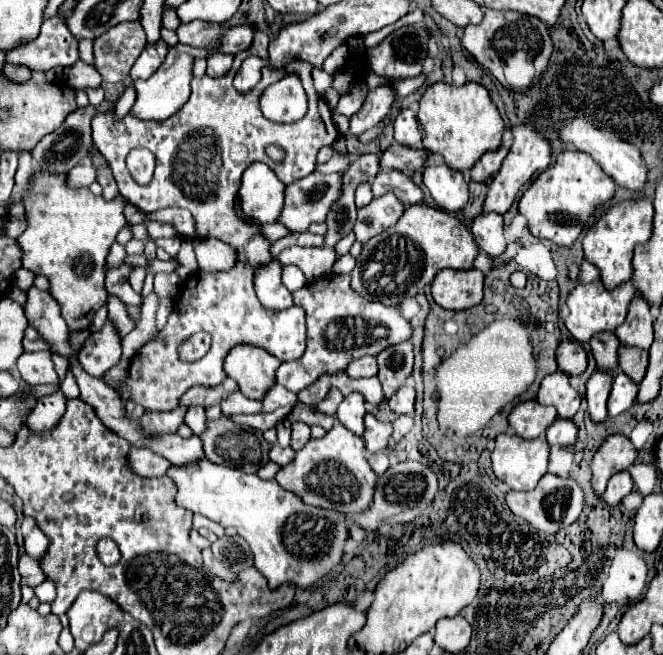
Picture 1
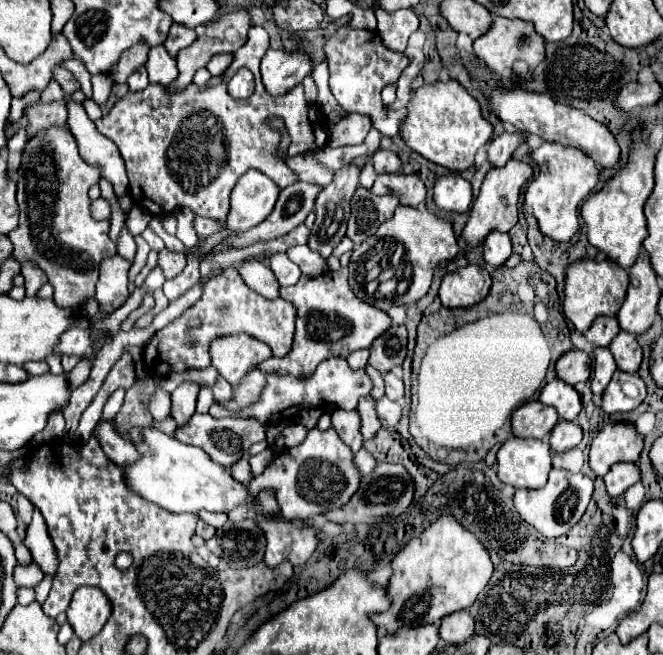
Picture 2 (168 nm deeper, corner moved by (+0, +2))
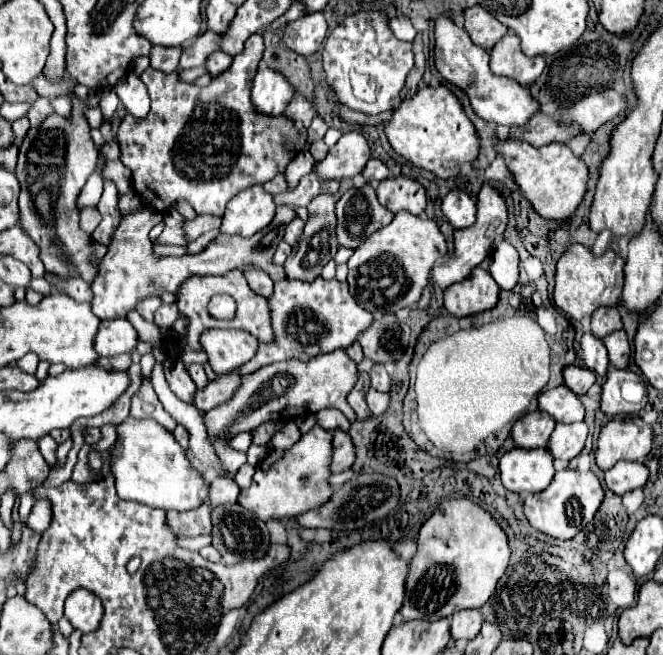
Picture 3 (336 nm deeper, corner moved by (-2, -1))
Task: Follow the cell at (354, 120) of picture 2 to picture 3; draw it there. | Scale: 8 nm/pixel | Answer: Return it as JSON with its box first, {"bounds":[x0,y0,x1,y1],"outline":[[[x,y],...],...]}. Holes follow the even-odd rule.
{"bounds":[314,132,370,180],"outline":[[[346,132],[334,148],[328,150],[322,162],[314,162],[314,172],[320,180],[342,180],[352,178],[362,172],[370,158],[368,142],[358,132]]]}

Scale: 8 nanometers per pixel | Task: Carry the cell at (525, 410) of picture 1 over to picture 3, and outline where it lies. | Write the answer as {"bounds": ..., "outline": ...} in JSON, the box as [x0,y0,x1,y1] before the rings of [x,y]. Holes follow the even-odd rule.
{"bounds":[512,410,554,448],"outline":[[[536,410],[524,414],[522,418],[518,418],[518,422],[514,422],[512,440],[520,448],[546,448],[552,430],[554,420],[548,414]]]}

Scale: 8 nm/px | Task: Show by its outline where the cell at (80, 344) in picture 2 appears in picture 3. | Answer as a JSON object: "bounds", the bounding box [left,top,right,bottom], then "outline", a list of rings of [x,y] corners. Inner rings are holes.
{"bounds":[94,318,140,356],"outline":[[[114,318],[100,322],[94,348],[98,356],[118,356],[124,352],[132,352],[138,342],[140,336],[136,328],[126,318]]]}

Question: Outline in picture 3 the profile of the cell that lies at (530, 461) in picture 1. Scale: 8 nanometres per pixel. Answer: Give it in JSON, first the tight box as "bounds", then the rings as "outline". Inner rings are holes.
{"bounds":[500,448,554,492],"outline":[[[512,448],[500,458],[502,484],[510,492],[542,492],[554,478],[552,456],[548,450]]]}

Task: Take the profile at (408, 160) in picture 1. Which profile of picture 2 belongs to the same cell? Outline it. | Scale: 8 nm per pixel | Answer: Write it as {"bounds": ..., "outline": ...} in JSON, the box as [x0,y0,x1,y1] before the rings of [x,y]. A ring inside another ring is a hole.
{"bounds":[372,149,402,173],"outline":[[[378,149],[372,157],[372,163],[378,173],[398,173],[402,169],[402,161],[394,151]]]}

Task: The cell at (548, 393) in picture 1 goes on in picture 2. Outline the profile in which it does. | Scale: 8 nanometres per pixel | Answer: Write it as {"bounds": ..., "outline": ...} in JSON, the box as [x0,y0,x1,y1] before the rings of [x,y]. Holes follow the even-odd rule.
{"bounds":[540,377,582,421],"outline":[[[558,377],[552,379],[550,383],[546,383],[546,387],[540,393],[540,401],[544,405],[552,405],[558,411],[558,417],[566,419],[566,421],[576,421],[576,417],[582,409],[578,391]]]}

